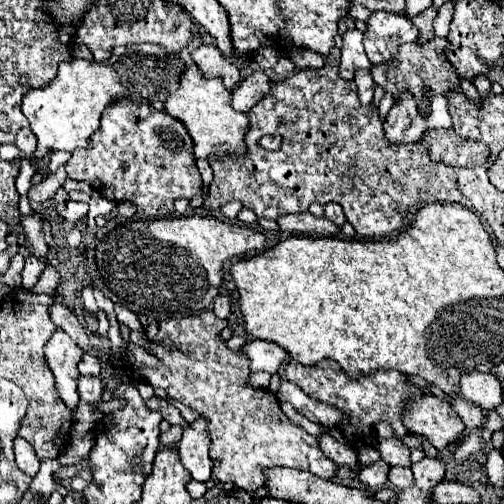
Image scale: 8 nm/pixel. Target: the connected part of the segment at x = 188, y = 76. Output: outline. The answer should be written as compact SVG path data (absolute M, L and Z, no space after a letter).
M194 37L189 46L180 52L180 58L184 60L184 72L180 76L178 90L166 98L164 110L172 118L180 120L186 126L186 130L194 142L194 156L206 160L210 154L228 156L234 152L244 152L244 148L246 148L244 134L248 128L248 116L242 112L234 112L230 108L232 92L226 90L220 80L206 80L198 72L198 66L194 64L190 53L200 47L202 43L200 37Z

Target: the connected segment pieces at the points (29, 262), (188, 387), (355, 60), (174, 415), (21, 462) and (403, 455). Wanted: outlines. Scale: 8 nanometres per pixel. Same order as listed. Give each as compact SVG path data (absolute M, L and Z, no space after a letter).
M28 256L26 258L26 266L24 266L24 272L22 272L22 278L24 278L24 288L32 288L34 286L34 282L42 276L42 272L44 272L44 262L40 260L40 258L36 258L36 256Z
M202 312L192 318L162 320L158 330L162 344L150 342L156 356L134 346L128 340L128 328L122 326L128 358L124 372L134 380L142 378L156 388L164 388L170 398L178 398L208 420L208 434L212 440L210 458L216 462L214 475L219 482L232 482L248 492L256 491L265 484L262 470L272 466L306 470L328 480L334 478L336 464L322 454L316 438L280 412L280 404L276 404L270 390L246 384L250 360L246 360L242 352L228 350L224 340L218 338L218 332L226 328L226 324L226 320L216 318L212 312Z
M348 30L344 36L342 36L344 44L340 48L342 56L340 56L340 78L342 80L352 80L354 78L354 72L358 68L370 68L370 60L364 52L364 46L362 46L362 32L358 30Z
M160 402L160 406L158 406L158 410L160 410L160 414L164 416L164 420L168 420L170 424L178 424L178 426L186 426L186 420L180 416L180 412L170 404L170 402Z
M20 436L14 438L14 454L16 454L16 464L22 472L26 472L28 476L36 476L38 474L38 466L40 460L34 452L34 448Z
M388 438L380 440L374 444L376 450L380 452L380 458L390 464L390 466L410 466L410 448L402 444L398 438Z

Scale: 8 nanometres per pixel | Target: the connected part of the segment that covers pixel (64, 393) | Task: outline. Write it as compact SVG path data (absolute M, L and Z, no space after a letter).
M60 328L44 346L44 358L54 374L56 392L70 410L76 410L80 402L78 362L82 360L82 354L84 354L82 348L70 336L66 336Z

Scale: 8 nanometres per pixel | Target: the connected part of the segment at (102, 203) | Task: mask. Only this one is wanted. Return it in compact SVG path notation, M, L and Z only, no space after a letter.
M94 191L92 194L92 197L90 198L88 205L89 205L89 213L87 215L88 217L88 222L87 222L87 227L90 231L95 231L96 225L95 225L95 220L94 218L97 217L100 213L106 212L106 211L112 211L116 203L114 201L110 201L104 196L102 196L100 192Z

